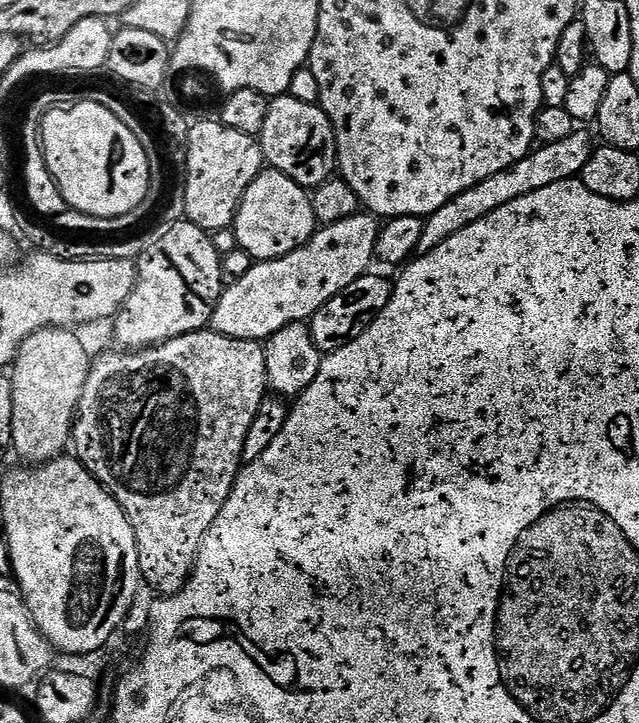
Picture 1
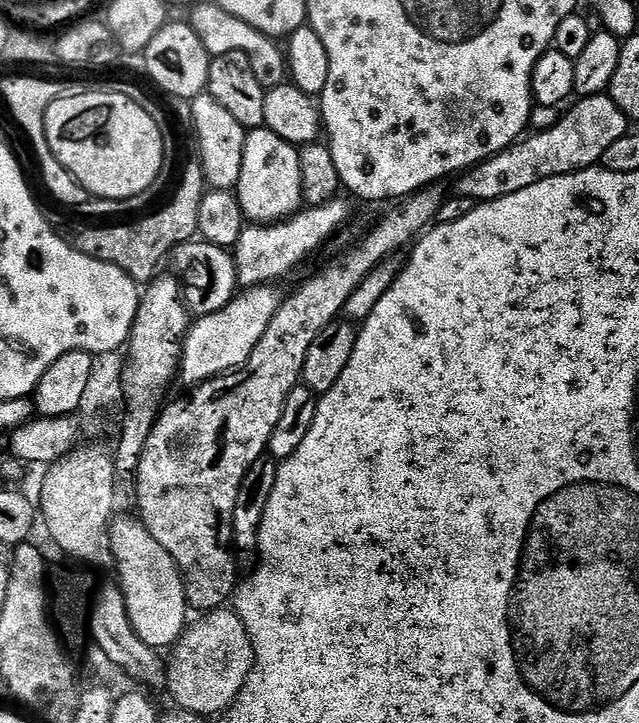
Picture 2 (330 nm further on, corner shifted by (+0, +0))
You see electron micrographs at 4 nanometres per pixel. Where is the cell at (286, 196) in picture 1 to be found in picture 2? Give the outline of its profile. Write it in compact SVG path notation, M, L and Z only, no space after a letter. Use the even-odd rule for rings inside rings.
M266 127L251 129L244 137L242 174L234 189L245 221L253 224L274 224L295 216L304 204L302 166L297 145L278 138Z

